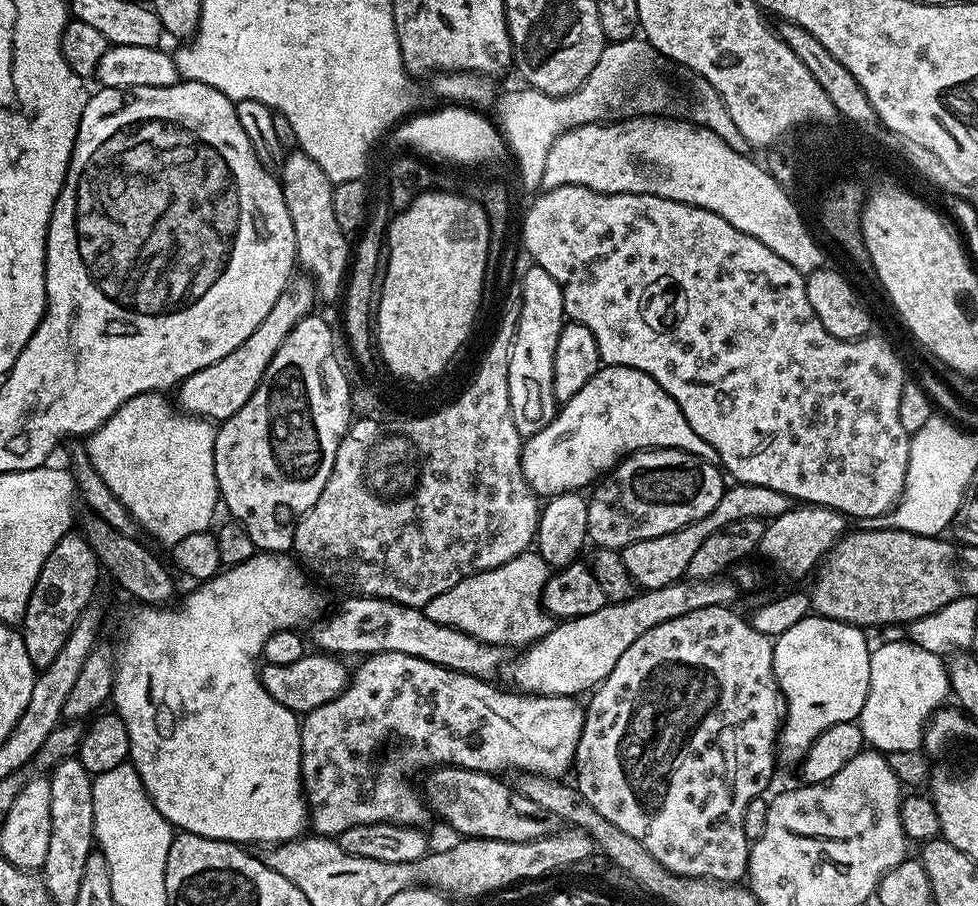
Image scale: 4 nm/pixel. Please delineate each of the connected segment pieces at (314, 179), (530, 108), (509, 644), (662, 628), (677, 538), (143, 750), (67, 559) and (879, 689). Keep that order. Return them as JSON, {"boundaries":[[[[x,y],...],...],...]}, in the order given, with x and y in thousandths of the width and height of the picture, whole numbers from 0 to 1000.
{"boundaries":[[[[296,167],[289,177],[285,182],[287,185],[286,190],[284,189],[284,198],[292,223],[292,232],[297,232],[297,245],[301,249],[306,295],[318,309],[328,332],[347,332],[354,317],[354,301],[358,296],[358,265],[342,242],[340,201],[337,196],[333,196],[329,183],[325,183],[321,174],[317,174],[309,167]]],[[[650,42],[622,46],[616,55],[616,64],[607,68],[607,77],[603,77],[599,91],[595,91],[589,102],[581,106],[559,106],[557,102],[536,95],[533,96],[533,102],[519,102],[516,106],[514,103],[506,111],[506,136],[515,151],[522,175],[528,175],[528,181],[532,184],[532,194],[538,206],[553,206],[554,188],[558,185],[558,170],[562,170],[562,161],[566,161],[569,153],[578,143],[596,137],[611,137],[625,129],[622,127],[625,126],[626,119],[632,118],[642,106],[646,74],[656,74],[663,65],[668,65],[668,62],[666,52],[660,51]]],[[[541,607],[530,611],[530,616],[521,616],[521,620],[513,625],[479,636],[456,655],[441,661],[434,674],[442,685],[470,694],[498,711],[532,717],[554,705],[565,693],[565,681],[552,668],[561,635],[560,623],[551,608]]],[[[738,668],[714,672],[696,681],[686,682],[669,691],[654,704],[632,727],[621,748],[610,756],[604,765],[605,774],[600,774],[595,801],[595,815],[591,819],[587,853],[588,869],[616,898],[616,903],[628,907],[632,916],[640,916],[644,925],[652,925],[661,938],[681,960],[691,967],[719,967],[726,971],[741,974],[757,974],[765,965],[765,938],[767,928],[759,916],[759,902],[763,900],[763,890],[767,885],[778,882],[782,877],[785,864],[789,861],[789,834],[796,830],[796,809],[800,802],[803,778],[800,776],[798,757],[791,744],[790,703],[771,695],[771,691],[747,670]]],[[[753,532],[741,538],[738,550],[734,550],[734,558],[730,558],[730,563],[722,567],[722,572],[714,572],[714,576],[706,576],[706,581],[689,585],[689,589],[677,589],[677,594],[661,594],[656,598],[648,598],[634,609],[634,615],[647,646],[658,651],[681,648],[683,645],[700,639],[706,620],[710,617],[710,610],[718,604],[718,598],[722,598],[722,594],[726,594],[726,589],[734,589],[734,585],[763,572],[784,576],[792,570],[804,567],[811,558],[810,549],[796,541],[787,541],[787,536]]],[[[266,609],[252,620],[230,626],[214,640],[201,643],[200,649],[181,671],[177,669],[143,669],[140,675],[131,680],[131,690],[127,693],[127,703],[123,706],[123,720],[118,721],[119,747],[115,754],[113,776],[117,785],[129,797],[129,810],[133,810],[134,842],[137,844],[151,880],[177,915],[185,918],[197,918],[220,927],[236,927],[246,934],[270,932],[281,934],[291,932],[293,927],[306,927],[312,922],[317,909],[315,884],[311,881],[311,864],[307,862],[307,800],[304,787],[292,779],[280,775],[268,757],[264,745],[264,730],[267,727],[272,704],[284,695],[306,694],[318,680],[326,681],[332,674],[331,662],[327,653],[319,649],[316,632],[298,613]]],[[[72,585],[66,592],[59,594],[59,603],[51,607],[51,616],[47,616],[43,634],[39,634],[39,642],[35,642],[35,651],[31,656],[31,664],[22,685],[27,722],[31,722],[31,731],[36,737],[43,740],[51,735],[55,726],[59,726],[59,717],[67,713],[67,704],[72,704],[76,687],[80,687],[84,673],[95,666],[97,658],[94,657],[98,653],[102,636],[104,637],[102,618],[85,589]]],[[[908,706],[891,716],[890,757],[877,798],[889,827],[903,830],[938,828],[945,819],[945,804],[960,781],[971,773],[969,734],[962,721],[923,706]]]]}

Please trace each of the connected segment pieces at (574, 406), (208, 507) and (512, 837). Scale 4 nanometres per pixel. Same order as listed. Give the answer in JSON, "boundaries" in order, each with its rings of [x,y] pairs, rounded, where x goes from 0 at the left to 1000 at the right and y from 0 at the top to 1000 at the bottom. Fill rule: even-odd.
{"boundaries":[[[[623,402],[613,405],[607,417],[603,417],[603,422],[599,422],[599,426],[587,435],[587,439],[572,447],[569,459],[558,475],[535,487],[532,509],[536,525],[549,549],[563,550],[576,543],[600,540],[625,521],[638,504],[668,494],[692,494],[727,512],[736,512],[734,497],[706,475],[706,466],[701,466],[701,457],[697,457],[693,444],[689,444],[689,439],[685,439],[685,435],[681,435],[681,430],[677,430],[677,426],[673,426],[665,413],[656,413],[656,408],[648,408],[644,404]]],[[[150,433],[133,439],[99,477],[89,482],[88,493],[96,519],[104,523],[104,532],[121,545],[121,554],[133,563],[144,584],[152,587],[162,599],[175,603],[186,598],[190,589],[211,587],[218,582],[217,573],[221,570],[225,541],[221,538],[219,519],[221,472],[218,465],[189,457],[170,438],[162,433]]],[[[447,845],[437,853],[438,859],[431,864],[431,877],[435,887],[446,900],[454,905],[467,922],[478,926],[492,926],[519,929],[546,928],[562,923],[572,917],[575,907],[569,900],[555,894],[548,885],[538,881],[522,865],[517,865],[512,858],[501,852],[490,852],[480,848],[459,848]]]]}

